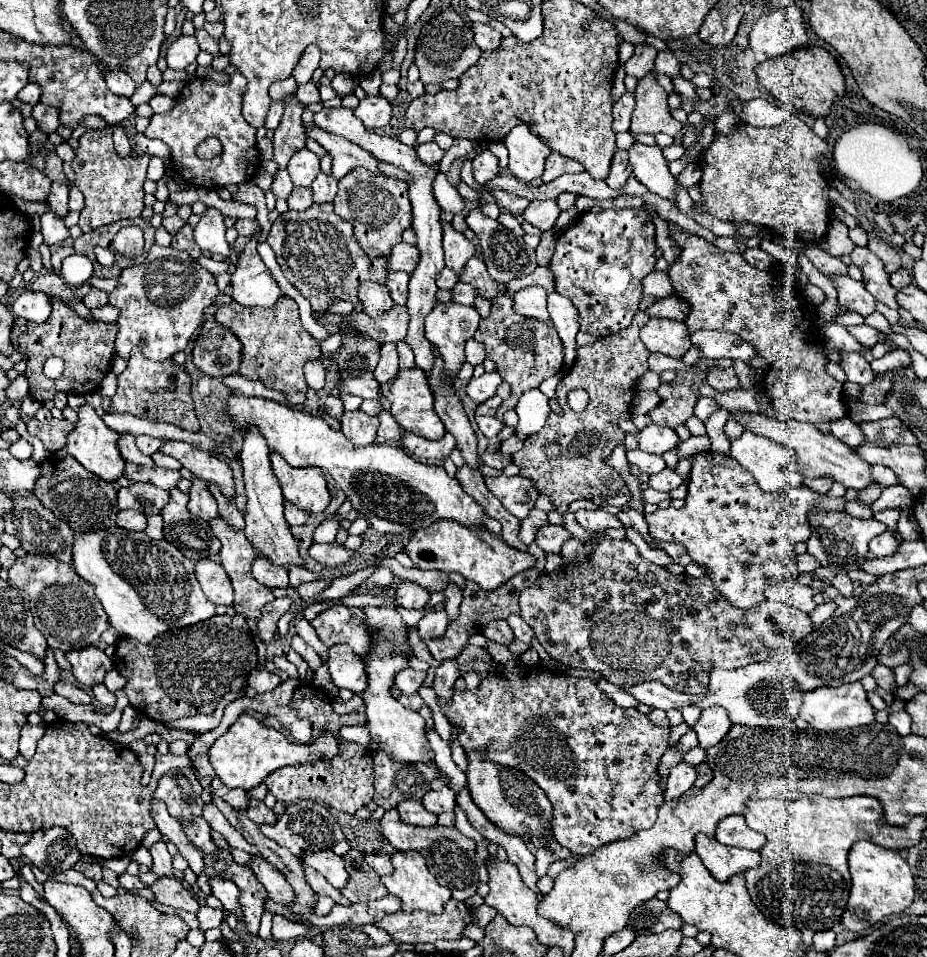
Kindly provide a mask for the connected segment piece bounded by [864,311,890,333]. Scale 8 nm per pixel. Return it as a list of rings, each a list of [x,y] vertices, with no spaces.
[[[872,313],[872,315],[868,315],[866,319],[864,319],[864,323],[868,323],[868,325],[872,325],[872,327],[876,327],[876,329],[882,329],[884,333],[890,333],[890,325],[888,325],[888,321],[886,321],[886,317],[884,315],[880,315],[880,313]]]

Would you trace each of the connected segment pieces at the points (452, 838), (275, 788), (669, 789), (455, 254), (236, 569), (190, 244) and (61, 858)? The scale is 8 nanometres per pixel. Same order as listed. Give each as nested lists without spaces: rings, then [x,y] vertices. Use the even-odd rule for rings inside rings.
[[[390,809],[384,813],[384,817],[380,819],[382,825],[382,833],[384,837],[390,841],[390,845],[396,851],[418,851],[424,859],[428,869],[436,875],[438,883],[448,887],[452,891],[452,897],[458,901],[466,901],[468,897],[476,895],[476,887],[478,887],[478,869],[476,869],[476,843],[474,839],[462,835],[458,831],[458,827],[416,827],[416,825],[408,825],[402,823],[400,815],[396,809]]]
[[[338,737],[338,755],[332,759],[320,759],[316,763],[296,765],[296,767],[282,767],[264,779],[268,791],[284,805],[296,799],[312,799],[320,805],[344,811],[354,815],[362,805],[366,805],[374,795],[374,769],[370,753],[358,745],[344,741]]]
[[[684,761],[678,763],[676,767],[670,769],[666,789],[664,789],[664,799],[672,801],[672,799],[684,795],[694,785],[694,781],[696,781],[696,769]]]
[[[442,221],[442,231],[444,231],[444,261],[446,267],[450,267],[454,273],[460,273],[468,257],[476,253],[474,243],[470,243],[462,233],[454,231],[452,223]]]
[[[214,517],[208,521],[208,525],[212,527],[214,535],[220,539],[222,549],[220,549],[220,561],[222,567],[226,569],[228,577],[232,579],[232,587],[234,587],[234,603],[232,607],[236,609],[236,613],[244,615],[244,617],[252,617],[252,619],[260,619],[260,611],[264,605],[268,605],[270,601],[274,601],[274,595],[268,587],[260,585],[254,577],[252,577],[252,563],[258,559],[258,551],[254,549],[254,545],[246,539],[244,531],[234,529],[232,525],[228,525],[226,519],[222,517]]]
[[[188,225],[188,227],[184,227],[184,229],[188,229],[186,233],[184,231],[180,231],[180,233],[176,233],[174,235],[174,239],[172,239],[172,247],[178,247],[178,249],[184,249],[184,251],[188,251],[194,259],[198,259],[202,253],[200,253],[200,247],[198,247],[198,243],[194,241],[194,235],[192,235],[192,227]]]
[[[58,825],[32,833],[32,839],[22,847],[22,855],[46,875],[72,869],[80,859],[76,839],[70,835],[70,831]]]

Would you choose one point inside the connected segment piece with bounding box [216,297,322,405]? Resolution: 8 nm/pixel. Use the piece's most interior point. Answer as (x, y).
(276, 346)

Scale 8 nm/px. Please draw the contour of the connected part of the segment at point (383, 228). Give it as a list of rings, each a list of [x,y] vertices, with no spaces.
[[[352,171],[352,175],[338,181],[334,211],[354,225],[354,235],[370,257],[388,257],[392,247],[402,241],[404,229],[412,223],[408,185],[394,177],[368,175],[368,171]]]

